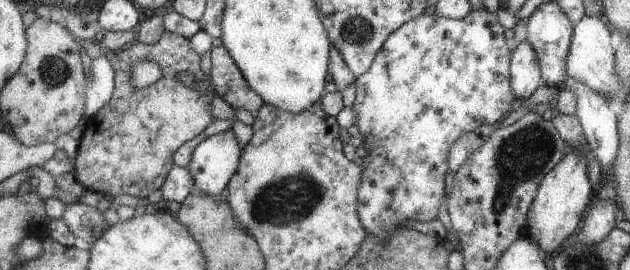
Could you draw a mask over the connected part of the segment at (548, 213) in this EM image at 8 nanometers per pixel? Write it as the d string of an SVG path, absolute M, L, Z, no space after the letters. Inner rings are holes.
M567 149L565 156L545 174L539 184L536 197L528 209L524 234L535 240L546 253L554 252L569 234L573 234L579 220L582 220L583 210L587 208L591 196L587 166L588 159L580 151Z

